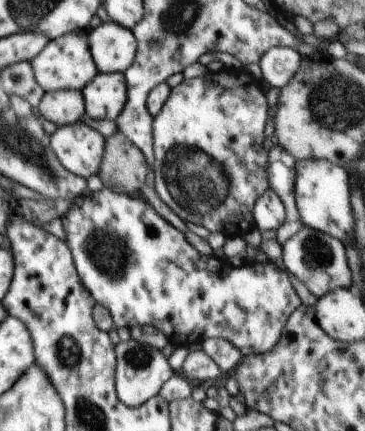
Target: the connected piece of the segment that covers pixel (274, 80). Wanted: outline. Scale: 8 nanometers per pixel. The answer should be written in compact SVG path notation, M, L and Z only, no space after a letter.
M274 46L268 49L259 61L261 79L273 87L282 89L295 76L303 57L294 49Z

